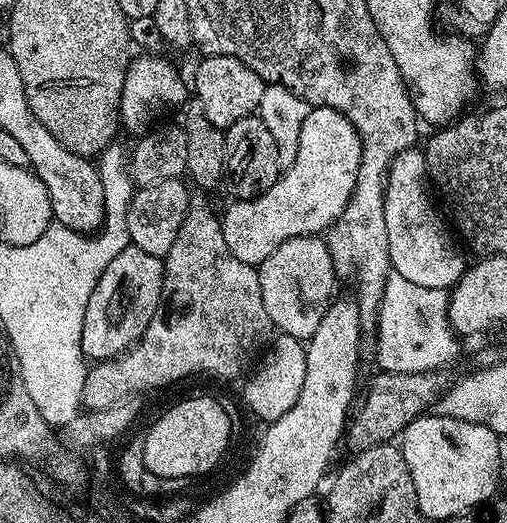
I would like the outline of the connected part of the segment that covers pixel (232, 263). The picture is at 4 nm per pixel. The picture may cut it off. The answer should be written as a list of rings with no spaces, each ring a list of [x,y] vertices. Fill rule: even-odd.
[[[202,194],[191,195],[190,208],[180,226],[180,234],[176,234],[172,250],[164,257],[166,281],[162,284],[161,307],[164,316],[166,312],[166,320],[155,318],[148,322],[142,339],[127,352],[95,363],[87,371],[82,391],[82,403],[87,411],[100,410],[100,407],[110,404],[113,399],[126,401],[137,397],[137,392],[150,392],[153,388],[174,384],[193,372],[207,372],[210,376],[238,376],[246,367],[249,369],[267,347],[272,336],[272,325],[268,310],[264,310],[264,294],[260,294],[258,268],[240,262],[232,250],[228,250],[221,219],[216,212],[214,216],[209,202],[198,195]]]

